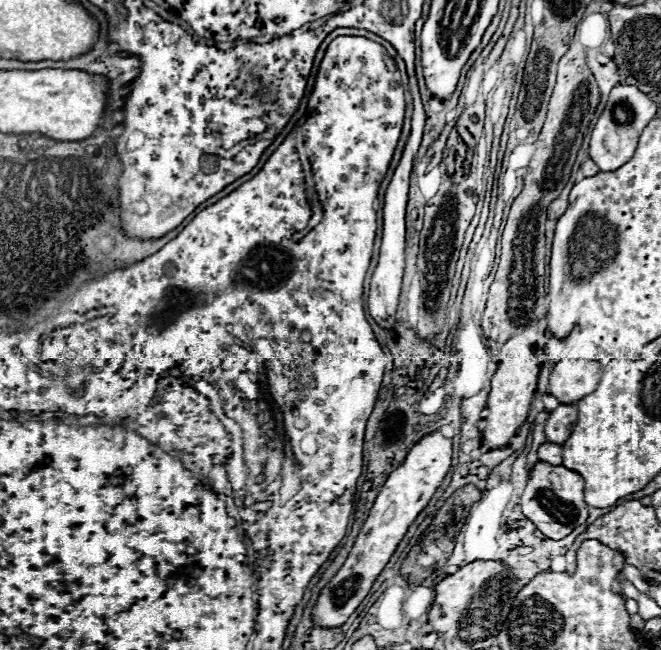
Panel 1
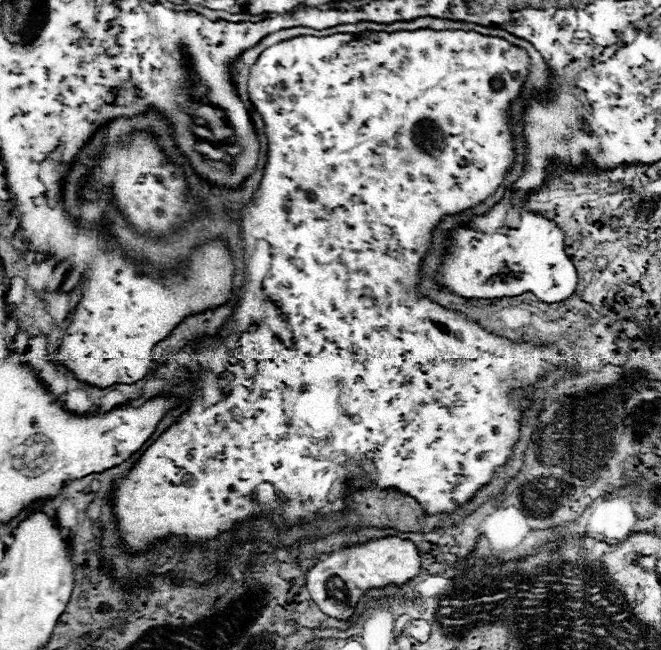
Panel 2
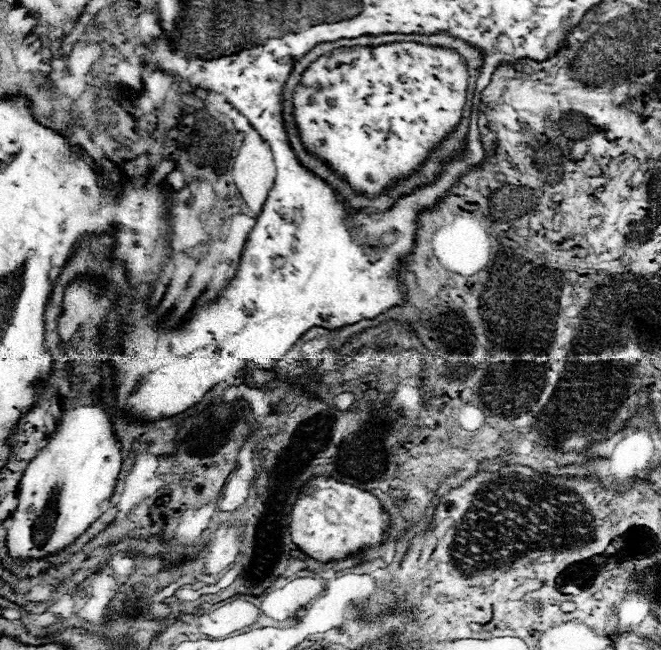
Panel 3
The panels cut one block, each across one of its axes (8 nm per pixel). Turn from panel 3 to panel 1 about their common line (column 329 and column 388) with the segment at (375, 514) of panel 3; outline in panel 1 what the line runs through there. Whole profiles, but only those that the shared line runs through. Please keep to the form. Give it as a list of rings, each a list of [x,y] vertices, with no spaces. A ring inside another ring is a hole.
[[[434,430],[434,432],[426,434],[420,442],[416,442],[414,448],[404,458],[404,462],[388,476],[386,484],[380,488],[380,492],[376,496],[370,516],[366,518],[366,522],[356,538],[352,552],[348,554],[344,566],[336,572],[336,576],[322,590],[322,594],[316,602],[314,620],[318,626],[338,628],[358,608],[358,604],[370,592],[378,574],[390,562],[390,558],[392,558],[396,546],[400,544],[400,540],[404,538],[408,526],[418,518],[418,514],[428,506],[428,502],[436,494],[446,472],[450,470],[450,462],[452,462],[452,438],[444,436],[440,430]]]

